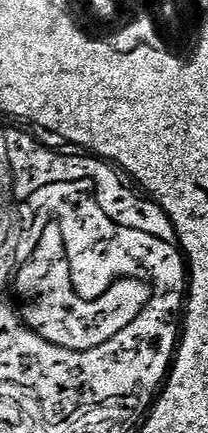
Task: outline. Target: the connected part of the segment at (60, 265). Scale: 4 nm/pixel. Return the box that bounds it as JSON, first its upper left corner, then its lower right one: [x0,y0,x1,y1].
[16,233,150,351]

